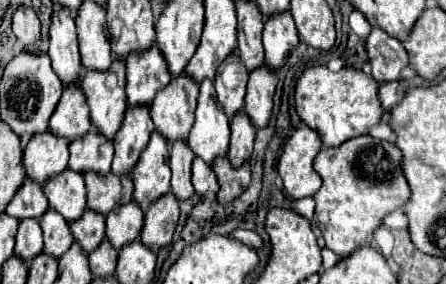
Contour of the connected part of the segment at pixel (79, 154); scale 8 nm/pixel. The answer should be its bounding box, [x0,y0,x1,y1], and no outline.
[70,129,112,173]

